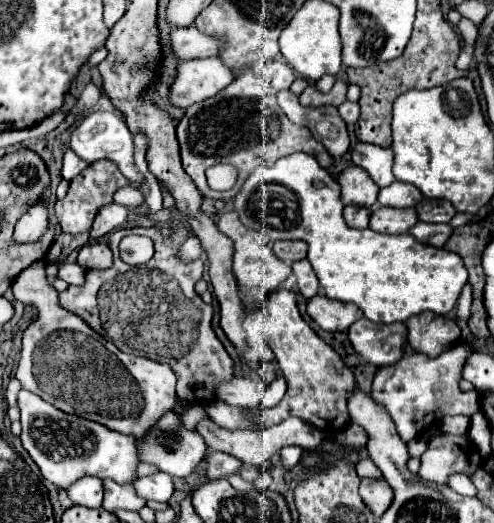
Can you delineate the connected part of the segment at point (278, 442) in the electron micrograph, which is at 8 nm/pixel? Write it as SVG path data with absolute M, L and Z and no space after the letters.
M289 417L279 424L279 426L271 426L271 428L263 428L263 430L225 430L211 422L210 418L205 418L197 424L197 432L203 436L203 440L207 442L209 450L219 450L219 452L229 452L231 456L253 464L257 468L263 468L273 454L277 454L283 446L299 445L308 450L313 450L322 442L321 431L315 429L314 431L310 426L302 420L294 417Z

